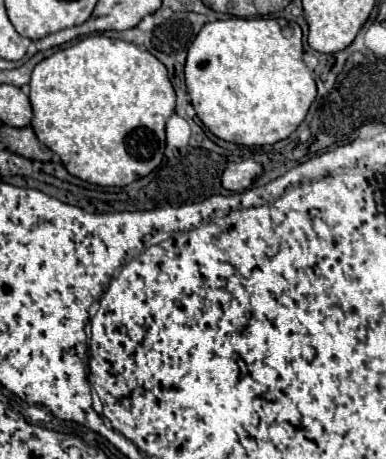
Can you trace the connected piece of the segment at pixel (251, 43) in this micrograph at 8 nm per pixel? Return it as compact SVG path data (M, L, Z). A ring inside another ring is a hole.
M228 18L228 20L214 20L204 24L204 28L200 30L200 34L196 36L196 40L192 42L192 46L188 48L188 58L186 58L186 68L184 68L184 76L186 76L186 88L192 100L192 106L198 114L198 118L202 120L202 124L218 138L226 140L226 142L234 142L234 144L244 144L244 146L264 146L264 144L274 144L278 140L288 138L298 124L304 120L310 104L316 98L316 84L314 84L313 72L314 68L310 68L304 60L306 54L302 46L302 30L296 22L292 20L284 20L284 18Z

